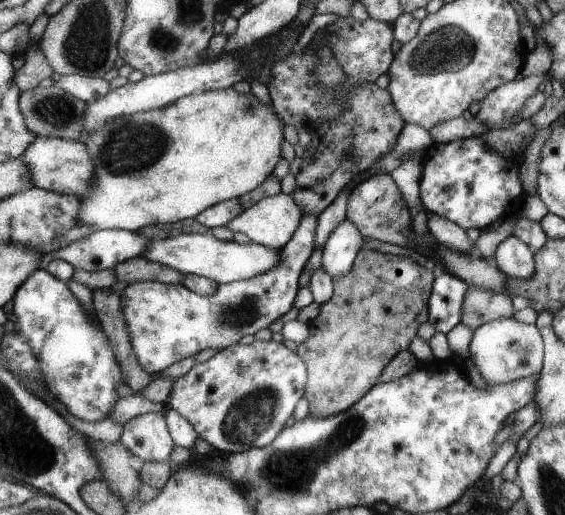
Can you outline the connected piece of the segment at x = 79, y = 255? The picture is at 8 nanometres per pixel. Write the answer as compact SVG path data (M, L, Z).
M110 229L95 231L82 240L74 241L74 244L66 245L65 249L58 249L58 252L50 252L47 259L60 259L66 261L73 270L88 271L94 273L96 271L106 270L118 265L122 261L140 256L142 251L148 247L149 240L142 237L136 231L124 231L120 229Z

